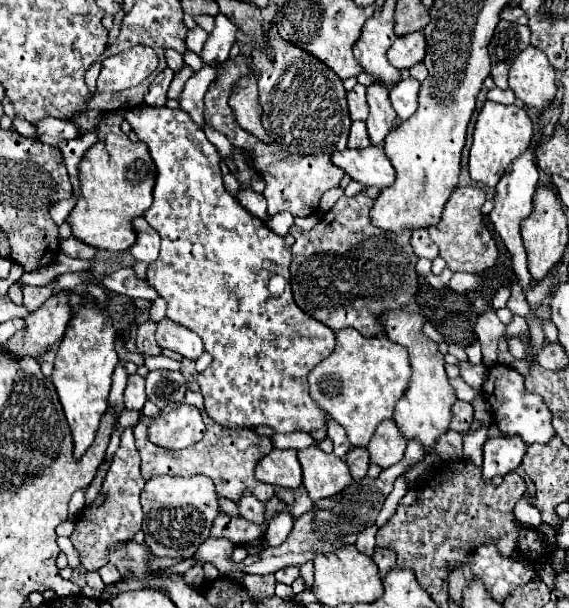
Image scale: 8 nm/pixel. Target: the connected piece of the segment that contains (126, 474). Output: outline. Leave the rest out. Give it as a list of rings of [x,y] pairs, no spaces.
[[[126,428],[120,440],[120,448],[114,454],[114,462],[108,470],[108,476],[104,480],[104,486],[94,500],[90,508],[86,508],[76,520],[76,528],[70,534],[72,546],[80,554],[80,564],[86,570],[100,570],[104,564],[108,564],[108,550],[118,544],[132,540],[134,534],[142,526],[142,510],[140,510],[140,492],[144,488],[144,480],[140,476],[140,456],[134,446],[134,434],[132,428]]]

